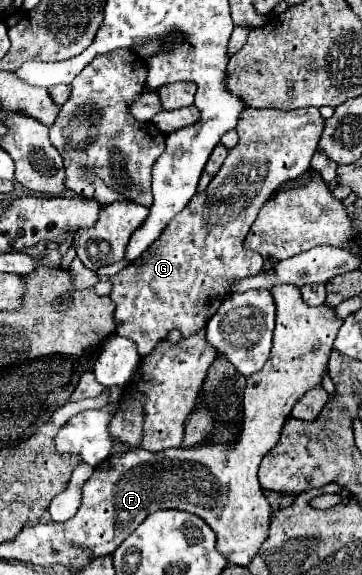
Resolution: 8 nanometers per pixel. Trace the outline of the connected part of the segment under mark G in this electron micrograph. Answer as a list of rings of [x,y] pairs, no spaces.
[[[246,108],[236,126],[240,140],[228,152],[220,172],[214,176],[208,188],[202,194],[196,194],[192,202],[188,202],[188,206],[176,218],[172,218],[172,222],[164,228],[164,234],[160,234],[160,238],[136,262],[110,276],[110,282],[114,284],[110,298],[116,304],[116,334],[130,338],[136,344],[140,358],[146,358],[172,328],[178,328],[184,338],[196,334],[220,308],[234,280],[254,276],[262,270],[264,258],[258,252],[244,250],[242,242],[260,208],[276,192],[276,188],[286,180],[300,178],[310,168],[322,128],[324,118],[320,116],[318,108],[286,112],[272,108]]]

